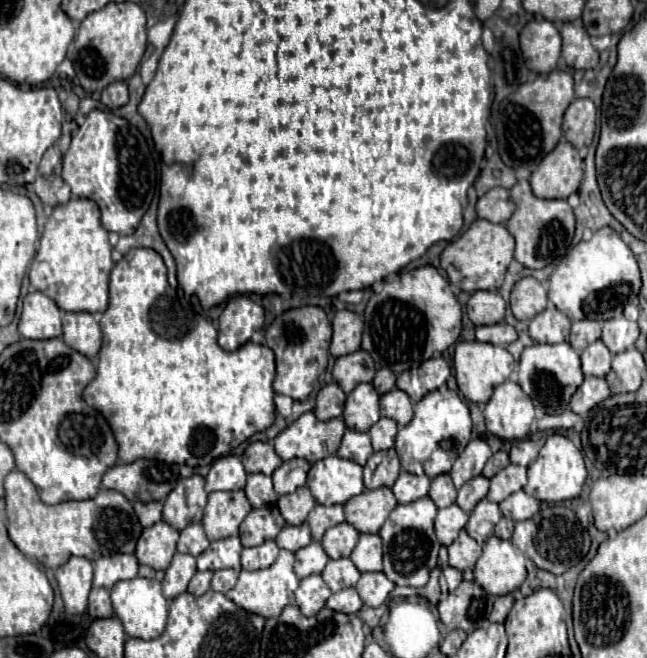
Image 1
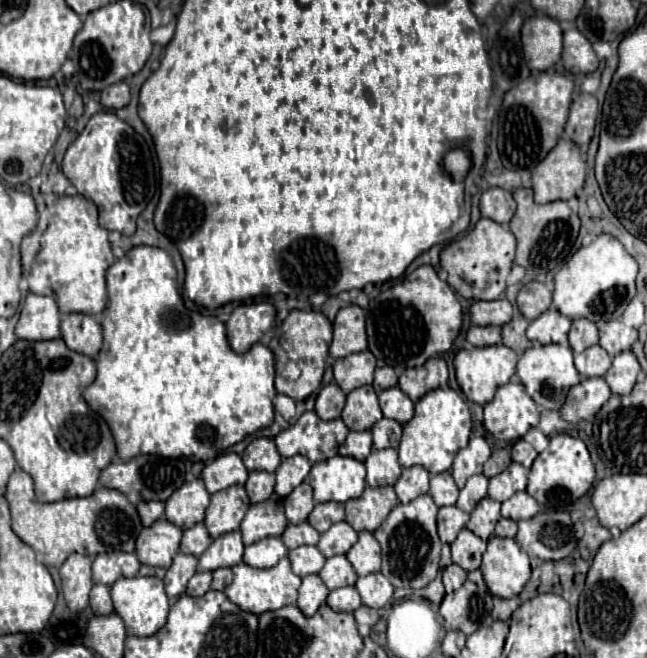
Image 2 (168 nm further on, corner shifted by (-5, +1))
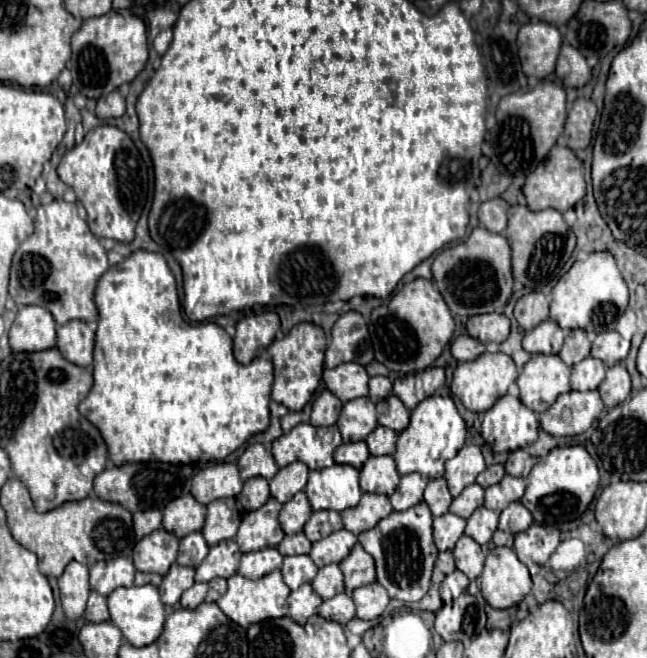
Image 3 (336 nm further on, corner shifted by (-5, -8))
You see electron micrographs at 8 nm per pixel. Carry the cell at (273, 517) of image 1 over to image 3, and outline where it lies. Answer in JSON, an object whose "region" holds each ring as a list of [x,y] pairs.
{"region":[[[270,499],[260,509],[246,513],[236,535],[236,543],[242,553],[258,551],[264,547],[276,547],[282,541],[284,531],[278,523],[280,509],[282,505],[276,499]]]}

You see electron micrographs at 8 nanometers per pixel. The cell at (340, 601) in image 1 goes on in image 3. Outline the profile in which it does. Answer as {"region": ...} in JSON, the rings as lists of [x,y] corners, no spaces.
{"region":[[[340,593],[340,595],[324,601],[318,607],[318,615],[324,619],[330,619],[330,621],[336,621],[340,625],[346,625],[350,619],[356,617],[356,607],[354,607],[354,601],[350,595]]]}

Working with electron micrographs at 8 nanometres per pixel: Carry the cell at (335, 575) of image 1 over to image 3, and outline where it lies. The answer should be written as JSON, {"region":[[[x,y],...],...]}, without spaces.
{"region":[[[336,563],[326,565],[318,571],[318,575],[312,581],[314,591],[322,597],[322,599],[332,599],[334,595],[344,591],[344,575],[340,571],[340,567]]]}

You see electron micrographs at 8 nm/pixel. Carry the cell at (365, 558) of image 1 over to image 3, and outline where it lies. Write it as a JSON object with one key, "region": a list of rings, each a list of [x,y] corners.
{"region":[[[356,543],[354,549],[350,551],[350,555],[340,563],[340,569],[344,573],[346,589],[350,589],[350,591],[376,581],[374,559],[370,553],[364,551],[364,547],[360,543]]]}

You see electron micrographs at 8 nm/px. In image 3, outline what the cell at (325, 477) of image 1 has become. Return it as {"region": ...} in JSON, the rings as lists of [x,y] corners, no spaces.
{"region":[[[332,465],[326,469],[310,471],[306,495],[312,509],[344,511],[348,507],[356,507],[362,497],[358,475],[360,471],[350,465]]]}

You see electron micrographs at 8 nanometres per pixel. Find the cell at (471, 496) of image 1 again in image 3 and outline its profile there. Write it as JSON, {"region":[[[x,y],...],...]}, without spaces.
{"region":[[[478,483],[466,487],[450,505],[450,513],[468,519],[484,503],[484,489]]]}

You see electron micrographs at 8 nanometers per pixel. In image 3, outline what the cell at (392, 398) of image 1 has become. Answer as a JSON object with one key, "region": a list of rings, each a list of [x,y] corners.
{"region":[[[390,395],[380,403],[376,403],[376,411],[378,411],[378,423],[396,433],[404,431],[410,423],[410,411],[396,395]]]}

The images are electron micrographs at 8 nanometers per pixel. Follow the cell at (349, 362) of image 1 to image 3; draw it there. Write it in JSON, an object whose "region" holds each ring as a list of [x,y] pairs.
{"region":[[[342,363],[334,369],[326,369],[324,381],[326,387],[344,403],[368,395],[368,373],[358,363]]]}

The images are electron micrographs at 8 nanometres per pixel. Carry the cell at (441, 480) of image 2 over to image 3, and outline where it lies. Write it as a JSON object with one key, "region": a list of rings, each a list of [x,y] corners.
{"region":[[[444,477],[428,481],[428,487],[424,491],[424,501],[428,503],[434,517],[448,513],[450,503],[452,503],[452,495],[448,491],[448,485],[446,485]]]}

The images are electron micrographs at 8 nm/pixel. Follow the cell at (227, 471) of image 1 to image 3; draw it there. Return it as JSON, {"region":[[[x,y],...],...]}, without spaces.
{"region":[[[216,463],[212,467],[202,469],[192,479],[192,495],[208,505],[220,497],[236,497],[242,491],[244,481],[238,475],[236,463]]]}

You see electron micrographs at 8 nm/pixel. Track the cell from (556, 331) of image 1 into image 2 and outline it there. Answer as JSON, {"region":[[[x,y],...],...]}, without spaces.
{"region":[[[550,306],[544,314],[540,314],[536,320],[530,322],[526,334],[532,342],[540,344],[568,344],[568,330],[570,330],[570,318],[562,316],[554,306]]]}

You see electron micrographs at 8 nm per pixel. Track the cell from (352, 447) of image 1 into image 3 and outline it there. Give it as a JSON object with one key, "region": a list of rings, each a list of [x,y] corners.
{"region":[[[364,441],[342,443],[334,453],[336,463],[346,463],[346,465],[352,465],[356,469],[362,469],[364,463],[368,461],[368,457],[370,457],[370,451],[368,451],[368,445]]]}

